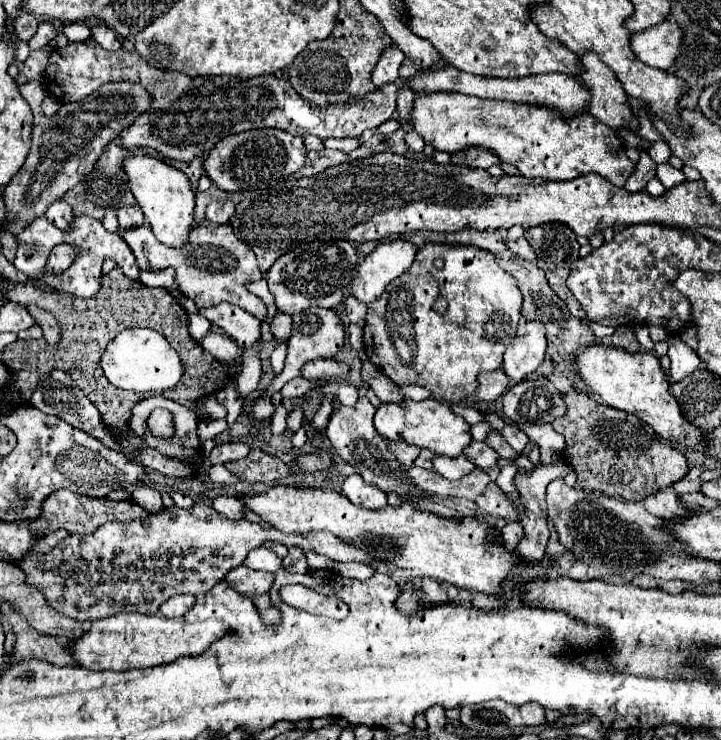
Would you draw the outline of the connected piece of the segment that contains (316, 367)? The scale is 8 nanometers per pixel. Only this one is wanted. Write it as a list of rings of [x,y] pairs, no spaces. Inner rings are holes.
[[[315,359],[303,365],[301,375],[305,379],[321,379],[321,381],[331,381],[339,375],[345,375],[349,367],[345,363],[337,363],[335,359]]]

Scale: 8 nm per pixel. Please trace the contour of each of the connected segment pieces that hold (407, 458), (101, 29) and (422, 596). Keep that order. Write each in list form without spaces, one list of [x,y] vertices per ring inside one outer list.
[[[389,443],[389,449],[403,467],[411,467],[413,461],[417,459],[419,451],[421,451],[415,445],[401,445],[401,443]]]
[[[97,25],[93,27],[93,39],[107,51],[119,51],[121,43],[117,39],[117,33],[113,33],[109,27],[105,25]]]
[[[417,579],[409,581],[401,589],[401,597],[397,599],[397,609],[405,615],[419,613],[425,605],[439,605],[447,601],[445,589],[431,579]]]

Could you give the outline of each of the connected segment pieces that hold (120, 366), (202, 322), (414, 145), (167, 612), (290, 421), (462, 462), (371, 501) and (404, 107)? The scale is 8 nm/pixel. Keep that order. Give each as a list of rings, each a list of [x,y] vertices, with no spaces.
[[[125,329],[121,331],[101,355],[101,367],[111,385],[125,391],[167,391],[177,385],[183,375],[183,367],[175,349],[165,337],[153,329]]]
[[[191,315],[189,317],[189,333],[195,341],[201,341],[201,337],[205,337],[205,333],[211,329],[211,323],[203,317],[203,315]]]
[[[407,131],[407,135],[405,135],[405,147],[407,147],[407,151],[411,151],[411,153],[419,153],[419,151],[425,147],[425,141],[421,141],[421,139],[417,137],[417,133]]]
[[[177,595],[177,597],[171,597],[169,601],[165,601],[159,611],[165,617],[183,617],[193,605],[195,605],[193,595]]]
[[[296,406],[292,412],[290,412],[286,418],[288,428],[294,433],[299,430],[302,425],[302,419],[304,418],[303,408]]]
[[[435,455],[435,457],[431,459],[431,463],[433,463],[433,469],[435,469],[439,475],[443,475],[445,479],[451,479],[451,481],[461,479],[461,477],[469,475],[469,473],[475,469],[475,465],[473,465],[465,455],[457,455],[457,457]]]
[[[349,475],[345,481],[343,481],[343,495],[355,503],[355,505],[361,505],[361,507],[367,507],[367,509],[379,509],[379,507],[385,507],[387,505],[387,493],[381,491],[377,485],[369,485],[363,481],[361,475]]]
[[[405,87],[405,89],[401,89],[401,91],[397,93],[397,113],[399,113],[399,117],[405,119],[405,121],[409,121],[409,117],[411,117],[413,97],[415,97],[415,93],[413,93],[409,87]]]

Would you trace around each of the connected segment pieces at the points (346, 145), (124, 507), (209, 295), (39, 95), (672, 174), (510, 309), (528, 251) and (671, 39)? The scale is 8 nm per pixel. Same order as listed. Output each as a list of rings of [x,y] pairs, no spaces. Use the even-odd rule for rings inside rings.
[[[345,137],[345,139],[327,139],[325,141],[325,147],[329,149],[339,149],[339,151],[353,151],[359,147],[359,139],[355,137]]]
[[[61,489],[61,491],[51,493],[45,499],[45,503],[41,507],[41,515],[37,519],[29,521],[29,531],[33,533],[33,537],[43,537],[57,529],[65,529],[69,533],[93,533],[107,521],[135,521],[135,519],[145,519],[149,515],[151,513],[147,509],[143,509],[141,505],[137,505],[135,501],[93,499],[93,497],[85,497],[85,495],[77,495],[77,493]]]
[[[147,223],[127,229],[127,231],[119,231],[119,237],[133,251],[141,271],[143,269],[145,271],[161,271],[161,269],[173,267],[179,291],[185,297],[193,299],[199,309],[205,309],[205,307],[225,301],[225,303],[233,303],[245,311],[249,311],[257,319],[265,317],[265,313],[267,313],[265,303],[259,297],[255,297],[253,293],[245,291],[245,283],[261,279],[261,271],[257,269],[253,251],[241,239],[235,237],[231,225],[201,223],[191,229],[187,245],[177,247],[177,249],[167,247],[161,241],[157,241],[157,237],[153,237],[153,231],[149,229]]]
[[[41,77],[21,85],[21,95],[33,113],[31,149],[23,167],[17,171],[3,193],[3,201],[9,213],[17,217],[17,225],[25,225],[29,217],[45,215],[49,203],[61,199],[67,189],[81,183],[83,177],[95,167],[103,149],[151,107],[151,95],[143,85],[119,81],[101,85],[85,101],[67,103],[53,117],[45,117],[41,111],[41,101],[47,95],[45,89],[47,87]]]
[[[665,163],[665,165],[657,165],[657,179],[665,185],[665,189],[671,189],[671,187],[685,181],[685,173],[675,169],[673,165]]]
[[[427,243],[419,249],[409,273],[405,273],[401,279],[389,283],[385,287],[385,293],[381,295],[381,299],[369,303],[369,311],[367,311],[367,323],[365,323],[365,353],[369,357],[369,361],[379,369],[383,371],[389,379],[393,379],[395,383],[401,383],[401,385],[409,385],[409,383],[415,383],[415,385],[421,385],[425,389],[429,389],[433,393],[433,397],[441,403],[461,403],[465,401],[465,397],[469,397],[469,393],[473,393],[473,389],[477,387],[477,373],[481,371],[495,371],[503,365],[503,353],[509,345],[509,341],[513,341],[515,333],[517,333],[517,321],[521,317],[521,291],[515,283],[515,279],[505,273],[495,255],[491,251],[485,251],[485,249],[479,249],[479,247],[471,247],[471,245],[447,245],[447,243]],[[435,261],[441,261],[441,267],[435,265]]]
[[[523,237],[523,239],[517,239],[517,241],[507,241],[505,245],[509,247],[511,253],[515,253],[515,255],[519,255],[519,257],[523,257],[523,259],[529,259],[529,261],[537,261],[537,259],[535,259],[535,251],[533,251],[533,247],[527,243],[525,237]]]
[[[667,19],[645,33],[635,33],[631,37],[633,53],[649,67],[655,69],[669,69],[675,65],[677,57],[681,55],[683,47],[683,31],[673,21]]]

